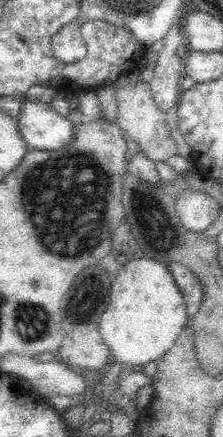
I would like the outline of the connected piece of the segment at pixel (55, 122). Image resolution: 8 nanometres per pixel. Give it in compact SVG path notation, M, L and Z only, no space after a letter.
M23 98L17 118L29 150L53 151L75 141L75 125L40 101Z

